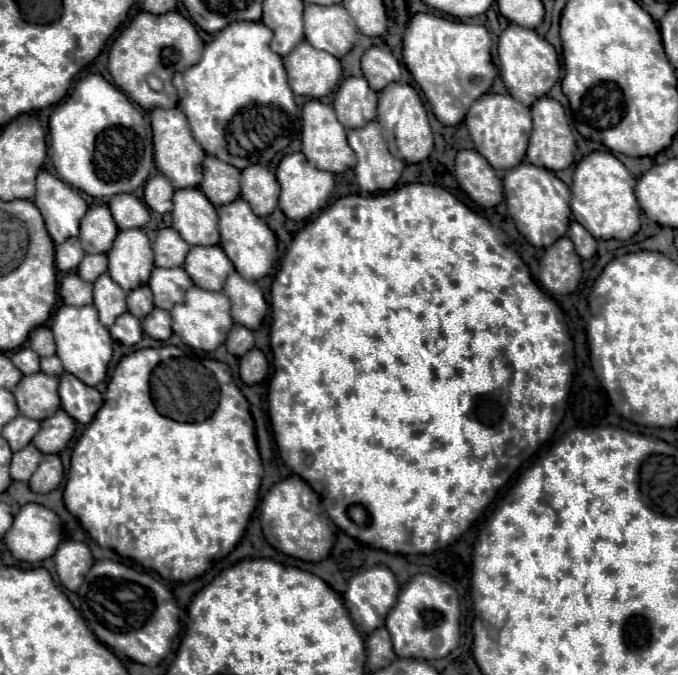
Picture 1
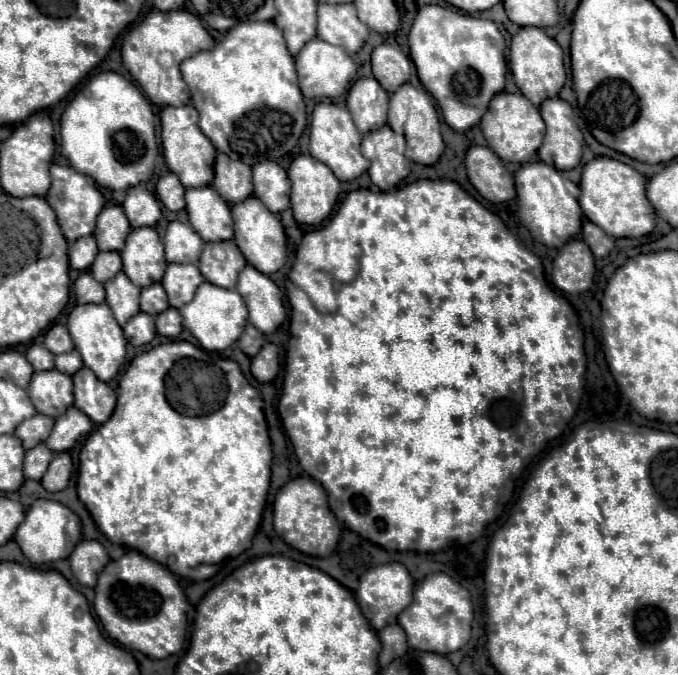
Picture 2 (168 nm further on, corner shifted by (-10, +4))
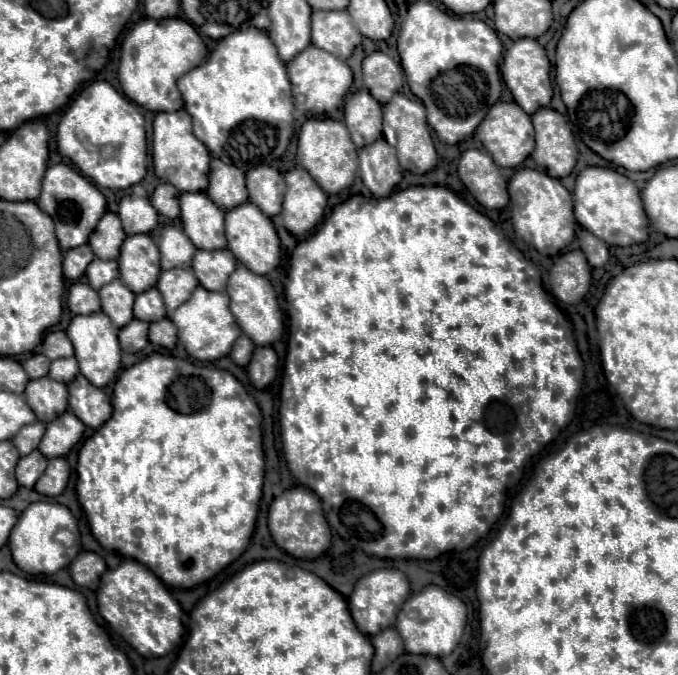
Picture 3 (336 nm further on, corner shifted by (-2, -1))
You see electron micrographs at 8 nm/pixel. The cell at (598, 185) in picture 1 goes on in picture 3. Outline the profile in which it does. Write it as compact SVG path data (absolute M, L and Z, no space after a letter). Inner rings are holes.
M584 167L573 191L574 215L578 223L608 245L634 245L648 239L648 217L638 187L610 167Z

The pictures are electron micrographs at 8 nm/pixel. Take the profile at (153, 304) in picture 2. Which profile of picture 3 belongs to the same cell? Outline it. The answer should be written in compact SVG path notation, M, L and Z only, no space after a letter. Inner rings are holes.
M152 287L152 289L136 295L134 317L140 319L140 321L146 321L146 323L160 321L160 319L166 317L166 307L164 307L162 295L158 293L156 287Z

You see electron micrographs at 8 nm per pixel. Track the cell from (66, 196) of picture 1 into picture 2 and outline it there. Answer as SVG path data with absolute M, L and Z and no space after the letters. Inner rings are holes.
M52 164L50 166L50 176L52 176L52 186L46 194L46 202L56 212L58 224L60 224L62 234L66 236L66 240L74 242L82 236L92 234L94 226L96 226L96 218L98 218L100 210L104 208L104 196L98 190L98 184L92 178L88 178L86 174L76 172L72 166Z

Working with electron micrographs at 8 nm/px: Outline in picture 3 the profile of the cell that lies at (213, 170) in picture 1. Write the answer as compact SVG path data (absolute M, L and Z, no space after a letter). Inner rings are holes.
M212 159L208 181L210 181L210 185L208 185L206 193L218 207L234 209L248 201L244 173L238 167L226 165L220 159Z

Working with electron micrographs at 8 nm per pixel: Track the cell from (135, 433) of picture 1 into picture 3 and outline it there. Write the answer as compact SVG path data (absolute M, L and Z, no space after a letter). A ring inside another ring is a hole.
M152 353L146 359L128 367L118 377L118 381L114 385L112 407L114 407L112 417L92 437L88 437L84 441L80 455L78 455L78 467L76 467L76 471L78 471L76 495L78 495L78 503L82 505L82 509L88 517L92 535L108 551L116 551L116 553L120 553L124 557L132 557L132 559L142 559L140 563L146 565L148 569L152 569L170 587L192 589L200 583L212 579L216 573L220 573L226 565L236 561L246 551L256 526L262 497L262 483L264 483L264 453L262 453L262 433L260 433L262 415L260 415L256 399L230 371L216 369L216 367L198 367L194 363L188 363L188 361L172 357L172 355Z

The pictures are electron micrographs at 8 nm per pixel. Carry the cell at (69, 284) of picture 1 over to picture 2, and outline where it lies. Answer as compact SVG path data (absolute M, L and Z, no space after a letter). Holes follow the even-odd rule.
M84 272L76 278L74 294L76 294L78 304L100 304L104 302L104 296L106 296L104 286L98 280L94 280L90 272Z

